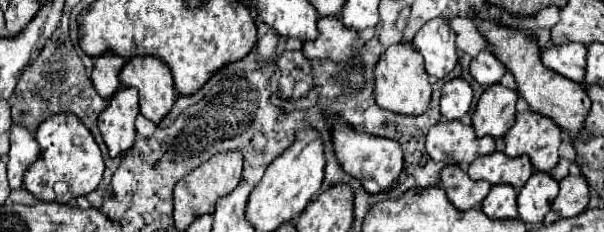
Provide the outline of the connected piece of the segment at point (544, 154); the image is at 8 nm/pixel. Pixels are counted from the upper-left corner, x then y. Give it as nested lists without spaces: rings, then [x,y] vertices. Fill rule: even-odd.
[[[518,113],[514,127],[504,135],[506,155],[528,155],[534,169],[550,173],[558,165],[558,147],[562,143],[560,127],[540,113]]]

